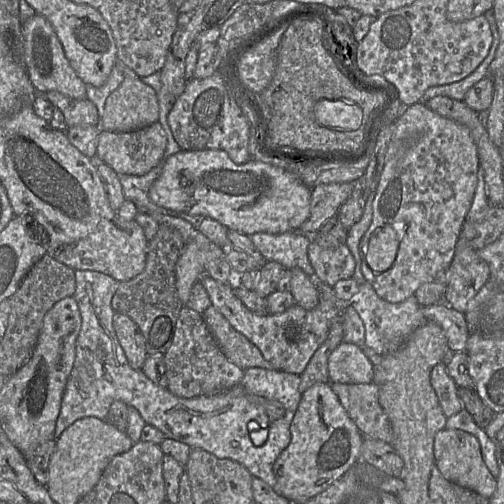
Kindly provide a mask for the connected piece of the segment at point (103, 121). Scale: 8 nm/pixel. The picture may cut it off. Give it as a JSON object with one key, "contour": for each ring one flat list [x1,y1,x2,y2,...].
{"contour":[[117,59,115,67,124,74,125,78,105,101,104,113,99,118,100,129,113,132,130,132,157,122,159,119,159,106,154,89,143,83,141,78,136,76,137,74,122,61]]}

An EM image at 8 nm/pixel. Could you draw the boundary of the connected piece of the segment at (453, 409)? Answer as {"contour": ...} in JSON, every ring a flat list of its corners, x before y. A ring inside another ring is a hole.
{"contour":[[445,362,438,363,432,368,430,382,447,418,463,409,458,396,458,387,448,374]]}

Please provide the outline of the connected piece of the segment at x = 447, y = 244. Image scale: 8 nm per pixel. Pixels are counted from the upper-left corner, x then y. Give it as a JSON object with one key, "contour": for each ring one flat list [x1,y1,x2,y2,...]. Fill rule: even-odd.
{"contour":[[421,101,404,107,393,124,393,134,372,204,372,221,359,248,362,274,380,298,391,303,402,302,414,295,422,284,433,281,438,272,449,267,462,225,474,199,479,165,477,145,465,125,439,115],[400,221,406,223,406,231,400,240,394,264,384,272,373,271,366,258,371,236,378,228]]}

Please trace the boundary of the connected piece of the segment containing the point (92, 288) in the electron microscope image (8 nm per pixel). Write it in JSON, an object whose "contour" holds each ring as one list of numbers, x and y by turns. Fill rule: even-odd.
{"contour":[[76,270,75,281,76,288,72,296,79,307,81,329,76,341,74,366,66,383,60,413,55,425,54,440,57,440,66,428,79,419,95,417,105,421,112,403,122,401,128,406,126,434,134,444,140,441,141,432,147,424,157,428,166,438,182,442,191,449,201,449,218,459,238,462,249,471,252,477,261,479,269,487,275,489,276,478,273,473,273,465,280,453,290,443,290,425,302,395,299,391,300,375,274,369,249,368,244,370,240,386,225,392,190,399,176,397,167,388,154,384,141,370,131,368,127,362,113,327,115,311,111,302,119,282,107,274,90,270],[266,400,280,402,285,409,283,417,270,422,264,408,264,401],[255,423,268,431,264,442,263,439,257,437,259,433,253,432,253,424]]}

